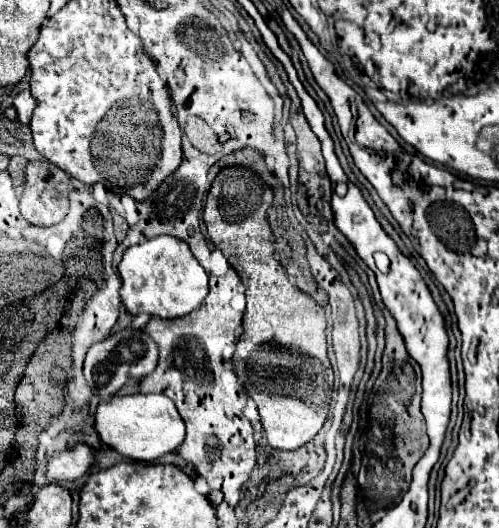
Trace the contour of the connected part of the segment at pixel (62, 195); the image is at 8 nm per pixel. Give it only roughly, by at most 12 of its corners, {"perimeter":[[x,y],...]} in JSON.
{"perimeter":[[29,162],[21,214],[35,226],[59,224],[69,174]]}

